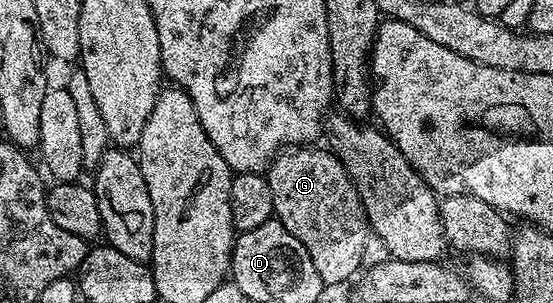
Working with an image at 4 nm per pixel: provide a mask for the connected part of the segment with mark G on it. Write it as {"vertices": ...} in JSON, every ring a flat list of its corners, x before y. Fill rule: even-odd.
{"vertices":[[300,145,285,150,268,164,266,174,270,193,274,193,275,218,286,225,286,229,290,229,290,233,294,233,302,245,306,245,306,253,310,253,310,261,314,261,314,269,318,269,318,277,322,277,325,285,344,283,362,268,362,252,370,233,368,218,355,182,341,165,340,158,333,155,331,150,315,151,314,148,312,145]]}

